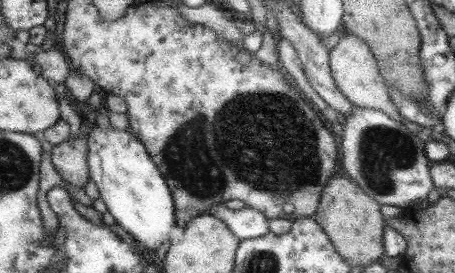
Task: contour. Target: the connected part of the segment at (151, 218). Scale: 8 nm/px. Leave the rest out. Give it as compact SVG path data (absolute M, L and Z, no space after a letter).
M96 124L86 136L89 175L97 185L107 211L145 251L155 254L157 247L168 241L178 223L173 196L163 174L153 163L144 143L129 130L117 130L113 125L110 125L109 130L104 130Z

